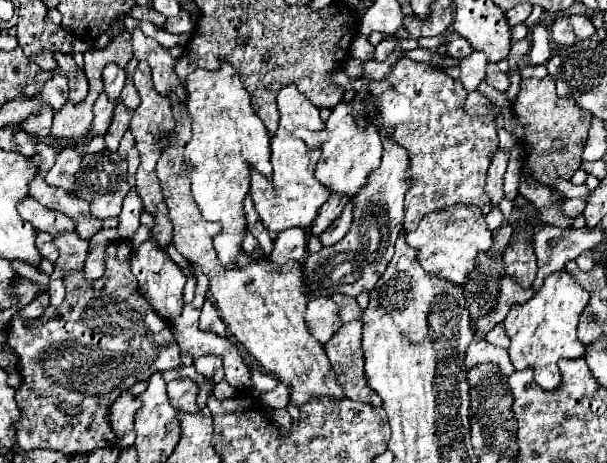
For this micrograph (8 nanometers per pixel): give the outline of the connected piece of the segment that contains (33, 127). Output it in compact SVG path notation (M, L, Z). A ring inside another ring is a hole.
M42 106L38 114L32 114L22 126L20 130L36 134L36 136L48 136L50 128L52 128L52 118L54 118L54 108L50 106Z

